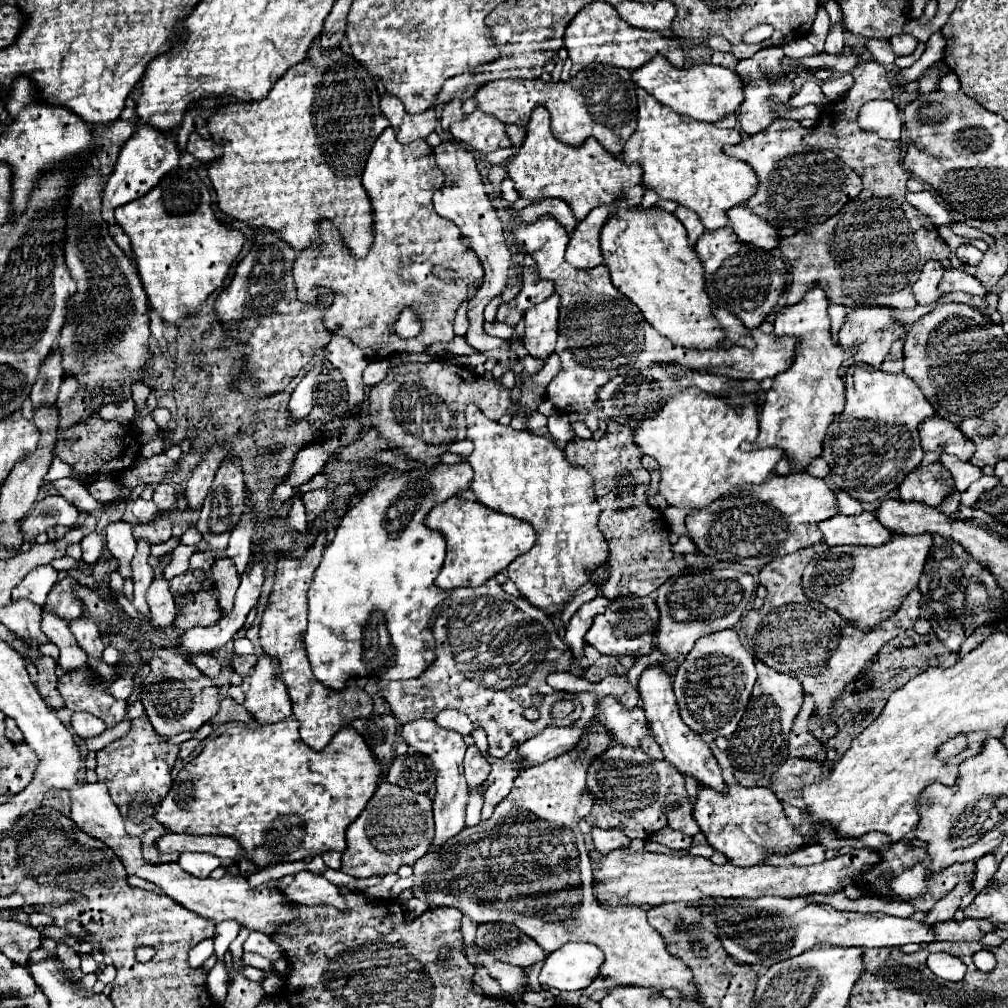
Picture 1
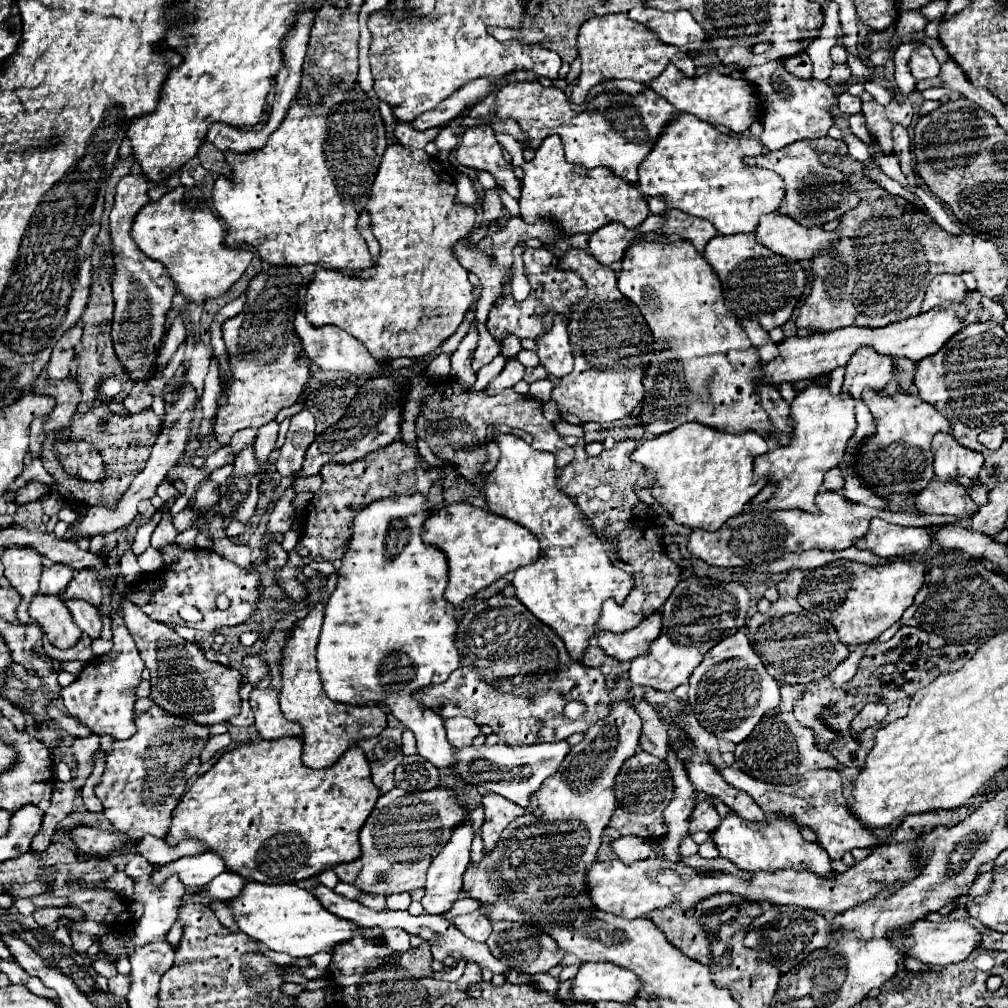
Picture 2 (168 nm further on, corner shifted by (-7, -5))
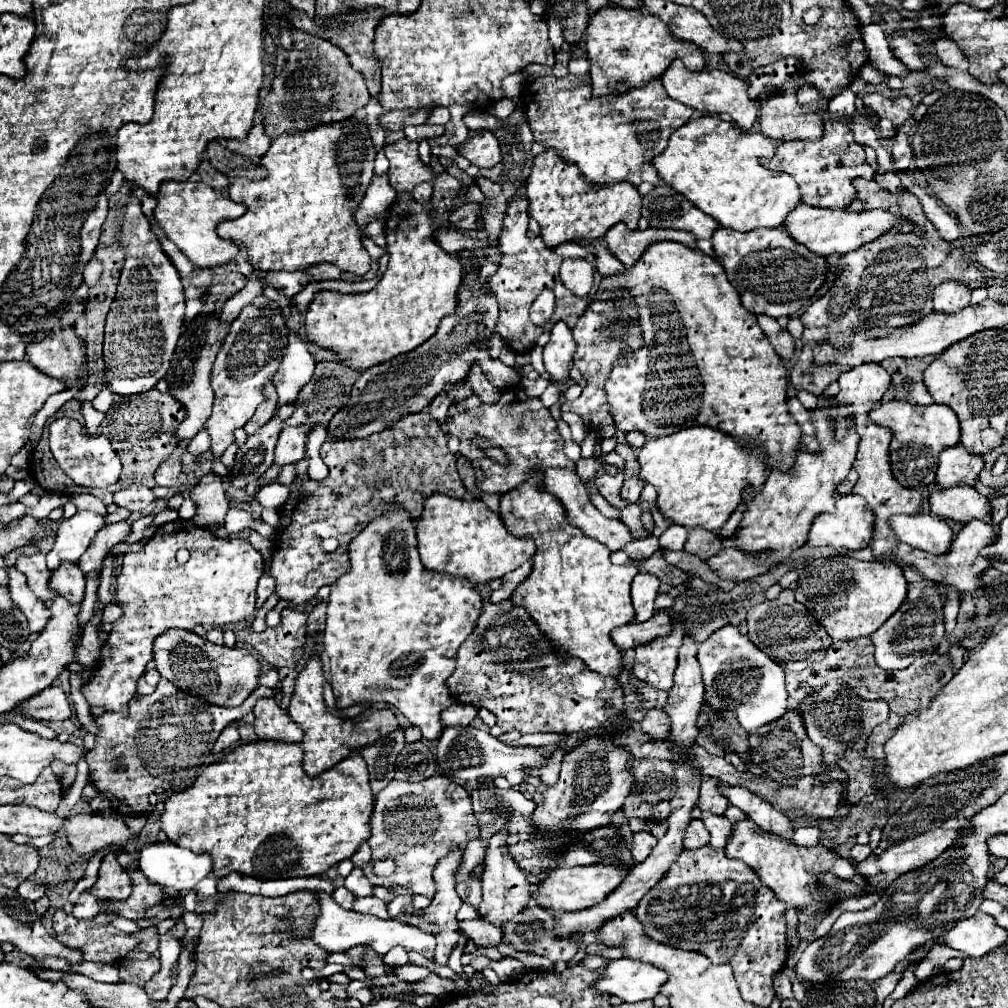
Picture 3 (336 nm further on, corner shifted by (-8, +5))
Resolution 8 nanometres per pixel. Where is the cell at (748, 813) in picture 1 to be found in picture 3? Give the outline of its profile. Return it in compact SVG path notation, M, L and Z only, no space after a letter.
M745 818L745 820L739 820L739 822L733 824L733 832L727 840L725 854L729 858L743 860L747 866L751 866L759 874L761 882L765 886L769 886L779 900L783 900L789 906L799 908L807 914L821 910L827 900L833 900L837 896L837 894L817 886L817 876L821 872L831 872L831 874L839 876L841 880L853 880L853 882L865 884L865 878L861 878L861 876L857 878L853 864L849 860L841 858L831 848L825 848L821 844L817 844L813 848L797 846L793 840L787 840L787 838L777 836L777 834L761 830L751 818Z

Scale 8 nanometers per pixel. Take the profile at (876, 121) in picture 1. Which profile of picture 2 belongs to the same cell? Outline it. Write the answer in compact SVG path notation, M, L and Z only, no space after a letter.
M896 126L892 134L894 134L894 154L900 160L900 164L912 164L912 142L908 130Z

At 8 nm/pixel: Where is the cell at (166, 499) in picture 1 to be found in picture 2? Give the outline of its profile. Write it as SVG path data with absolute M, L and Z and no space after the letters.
M166 476L164 478L164 482L160 484L160 488L156 490L156 494L162 498L162 500L170 500L170 498L174 498L174 496L178 496L178 492L176 492L176 488L174 488L174 484L172 484L172 480L170 480L170 476Z

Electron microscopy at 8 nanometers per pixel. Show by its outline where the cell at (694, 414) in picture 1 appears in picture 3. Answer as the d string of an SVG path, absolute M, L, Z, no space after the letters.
M689 426L681 428L675 434L661 436L661 438L649 438L639 450L637 450L637 462L641 466L639 478L653 484L657 490L657 506L665 518L669 518L675 524L687 526L687 528L705 528L705 530L719 530L731 512L737 508L737 504L743 500L743 492L747 486L753 486L755 492L761 490L761 484L767 478L767 454L757 444L747 444L731 434L725 434L721 430L713 430L711 426Z

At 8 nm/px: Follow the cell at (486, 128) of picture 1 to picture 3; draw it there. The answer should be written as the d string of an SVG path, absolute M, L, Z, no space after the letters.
M489 130L477 132L473 138L457 146L457 152L479 168L493 168L501 160L499 142Z

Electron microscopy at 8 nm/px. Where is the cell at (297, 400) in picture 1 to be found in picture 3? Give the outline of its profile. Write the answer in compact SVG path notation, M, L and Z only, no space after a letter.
M307 424L301 426L285 426L279 434L275 448L275 464L297 464L305 458L305 444L311 428Z

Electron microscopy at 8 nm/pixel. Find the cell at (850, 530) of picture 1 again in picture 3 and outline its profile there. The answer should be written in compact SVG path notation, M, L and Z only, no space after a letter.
M915 514L915 516L895 516L889 520L891 530L895 532L899 542L905 542L913 548L943 554L949 550L953 532L943 518L931 514Z

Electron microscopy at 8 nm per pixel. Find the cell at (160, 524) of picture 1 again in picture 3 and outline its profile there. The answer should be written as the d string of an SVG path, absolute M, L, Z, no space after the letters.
M207 474L201 478L201 482L191 490L191 500L195 502L195 516L191 522L195 526L209 526L225 524L225 516L229 510L229 500L225 498L223 482L217 474Z

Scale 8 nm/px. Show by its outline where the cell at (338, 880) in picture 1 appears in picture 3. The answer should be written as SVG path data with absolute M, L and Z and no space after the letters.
M339 886L335 892L333 892L333 898L335 898L335 902L339 902L341 906L345 906L347 910L351 910L351 906L353 906L353 894L345 888L345 886Z

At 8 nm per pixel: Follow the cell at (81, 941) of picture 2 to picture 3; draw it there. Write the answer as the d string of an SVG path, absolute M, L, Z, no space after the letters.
M83 892L79 896L75 908L73 908L73 916L79 918L79 920L91 920L91 918L95 918L99 914L99 904L97 902L99 902L99 898Z

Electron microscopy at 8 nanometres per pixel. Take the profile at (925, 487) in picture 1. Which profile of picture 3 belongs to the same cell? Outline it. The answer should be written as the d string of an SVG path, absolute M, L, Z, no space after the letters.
M933 484L927 498L931 504L931 512L935 516L953 518L963 524L973 518L987 520L991 514L989 500L983 494L979 494L973 486L941 488L941 486Z

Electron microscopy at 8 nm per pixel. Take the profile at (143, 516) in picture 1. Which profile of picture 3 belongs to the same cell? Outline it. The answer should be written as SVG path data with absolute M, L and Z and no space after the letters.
M129 486L129 488L123 488L115 494L115 504L121 506L121 508L127 508L131 512L137 512L137 510L145 510L149 508L151 504L155 502L155 496L149 488L145 486Z

